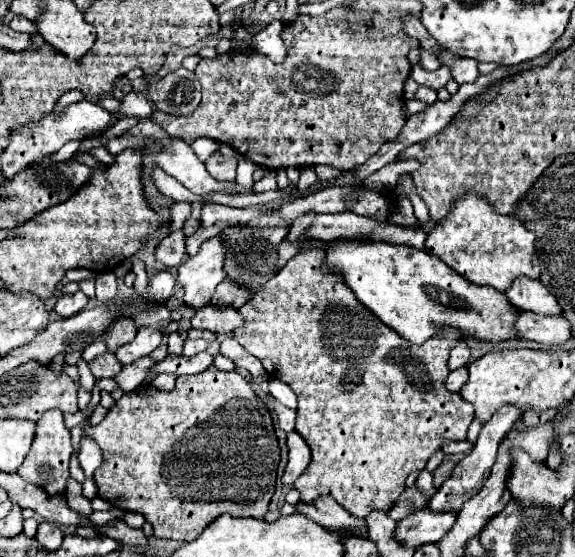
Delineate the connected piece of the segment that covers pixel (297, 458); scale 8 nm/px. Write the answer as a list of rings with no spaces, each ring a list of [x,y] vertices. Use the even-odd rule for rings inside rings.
[[[292,431],[292,433],[288,433],[288,449],[290,449],[290,455],[288,455],[290,459],[288,459],[282,483],[292,487],[294,481],[310,465],[310,447],[308,447],[308,443],[296,431]]]

